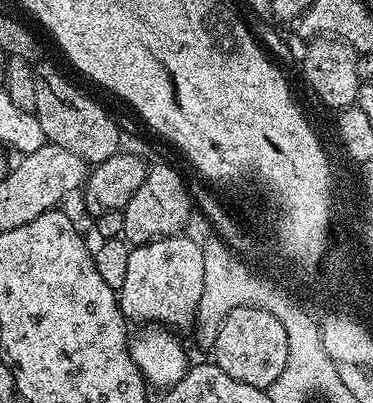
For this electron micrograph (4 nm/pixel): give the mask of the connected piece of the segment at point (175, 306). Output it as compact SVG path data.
M178 233L176 235L164 235L162 239L152 239L149 243L136 244L130 250L127 257L127 274L123 281L123 289L119 293L119 302L121 311L125 314L126 320L132 321L134 324L140 325L173 325L169 323L185 323L194 318L197 313L197 306L201 304L201 294L203 293L203 246L200 242L196 243L193 239L188 239L185 233Z

